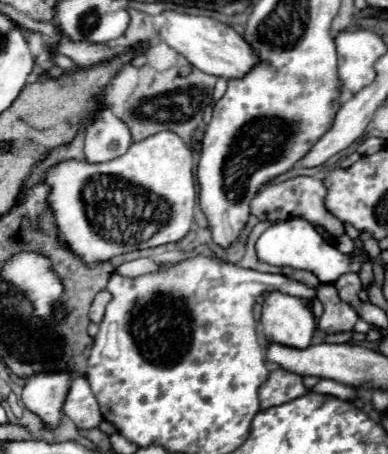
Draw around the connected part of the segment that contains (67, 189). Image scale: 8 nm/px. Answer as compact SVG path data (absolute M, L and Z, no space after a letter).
M162 131L142 141L136 141L122 157L116 157L106 163L60 163L58 167L46 173L46 183L50 185L48 203L58 221L60 241L66 241L74 253L84 257L84 261L104 261L134 249L180 241L190 231L190 225L194 221L194 207L198 195L192 169L194 163L190 149L172 131Z

